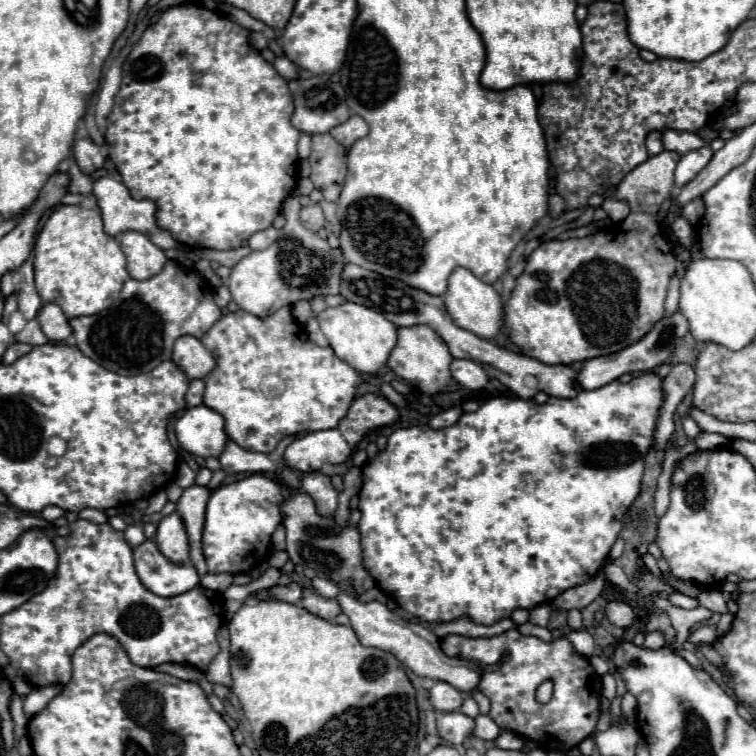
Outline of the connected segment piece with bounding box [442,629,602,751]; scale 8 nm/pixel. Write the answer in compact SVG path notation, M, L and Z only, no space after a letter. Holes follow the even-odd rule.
M512 629L506 631L502 635L494 635L494 637L464 637L464 635L446 635L442 639L442 651L450 657L464 657L464 659L474 659L482 665L496 665L494 671L490 671L480 689L482 693L490 699L492 709L490 709L490 717L500 725L502 731L512 731L516 735L526 735L534 741L538 741L542 745L544 751L550 749L560 749L566 751L570 747L576 747L582 739L590 737L590 733L594 731L598 717L600 717L600 677L596 675L596 671L592 669L592 665L588 663L588 659L580 653L576 653L572 649L572 645L562 637L556 639L552 643L546 643L538 637L528 637L522 635L520 631ZM552 679L554 681L554 695L550 699L550 703L540 705L536 701L536 687L546 681Z

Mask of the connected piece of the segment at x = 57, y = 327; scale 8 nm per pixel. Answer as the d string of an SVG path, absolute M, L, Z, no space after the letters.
M44 303L42 311L38 313L36 319L38 319L44 335L50 341L64 341L72 335L72 327L68 323L68 317L62 313L62 309L56 303Z

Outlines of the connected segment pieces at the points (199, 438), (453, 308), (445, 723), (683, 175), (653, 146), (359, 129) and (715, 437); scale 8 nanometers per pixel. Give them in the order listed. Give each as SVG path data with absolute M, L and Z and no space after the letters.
M206 405L186 409L174 429L182 449L198 457L220 457L228 443L224 417Z
M456 267L448 277L448 289L442 295L448 315L454 323L466 331L476 333L482 339L492 339L502 331L502 301L492 285L480 281L472 271Z
M452 711L452 713L442 713L438 717L438 731L440 737L450 743L450 745L462 745L468 737L472 737L474 731L474 719L460 713L460 711Z
M702 147L698 151L690 151L690 155L684 155L674 171L676 177L676 189L680 189L682 185L686 185L690 179L694 179L710 161L712 157L712 149L710 147Z
M660 131L650 133L650 135L646 137L646 147L648 147L648 153L650 153L650 155L662 153L662 151L664 151L664 147L662 147L662 133L660 133Z
M352 115L346 123L334 127L334 131L330 131L330 135L338 143L342 143L346 149L350 149L358 139L368 135L368 127L366 127L366 121L360 115Z
M702 433L702 449L720 449L720 447L728 447L730 439L726 439L724 435L718 433Z

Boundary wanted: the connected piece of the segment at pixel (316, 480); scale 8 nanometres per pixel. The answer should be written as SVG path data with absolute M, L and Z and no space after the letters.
M314 471L314 473L306 473L302 477L302 489L316 501L318 513L320 515L334 515L338 503L338 491L334 489L332 481L328 475Z

